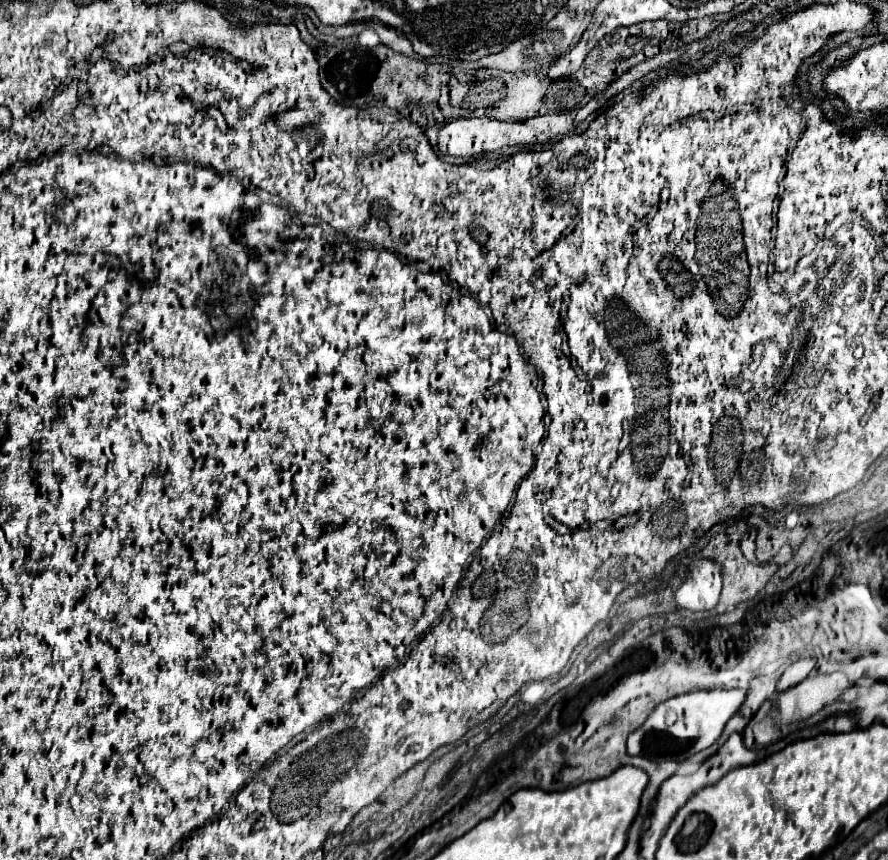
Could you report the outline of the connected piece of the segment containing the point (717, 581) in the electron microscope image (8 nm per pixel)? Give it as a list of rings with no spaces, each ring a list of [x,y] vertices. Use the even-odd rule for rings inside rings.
[[[695,560],[687,580],[677,588],[675,602],[681,608],[709,612],[717,606],[721,592],[721,570],[711,560]]]

